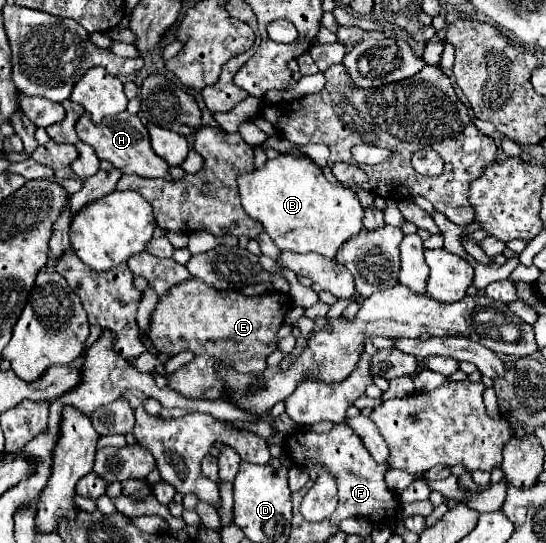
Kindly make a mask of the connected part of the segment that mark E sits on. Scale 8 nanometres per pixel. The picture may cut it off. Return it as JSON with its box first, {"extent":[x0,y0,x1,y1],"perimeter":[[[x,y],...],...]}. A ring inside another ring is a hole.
{"extent":[149,277,291,399],"perimeter":[[[195,277],[175,285],[157,301],[149,317],[149,339],[159,353],[177,355],[179,351],[193,351],[197,357],[171,373],[169,387],[185,397],[225,399],[225,387],[215,375],[215,363],[225,363],[241,373],[263,373],[267,357],[277,349],[275,335],[291,305],[291,297],[281,291],[247,297],[231,289],[209,289],[209,285]]]}

